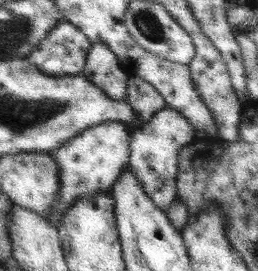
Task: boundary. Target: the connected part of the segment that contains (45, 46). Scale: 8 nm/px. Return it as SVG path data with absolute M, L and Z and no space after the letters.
M62 19L54 29L50 29L37 48L31 51L28 60L47 75L78 75L85 66L85 59L92 45L78 27Z

